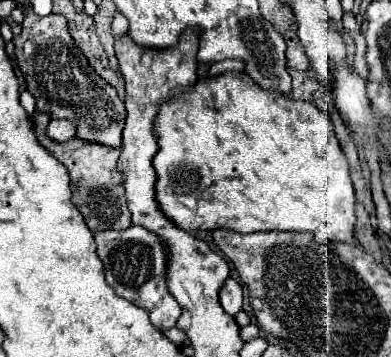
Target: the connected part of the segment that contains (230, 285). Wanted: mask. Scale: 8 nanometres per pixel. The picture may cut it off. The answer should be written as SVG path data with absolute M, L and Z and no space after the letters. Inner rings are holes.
M229 277L223 283L223 287L219 291L219 301L221 301L221 307L229 315L235 315L235 313L241 311L241 307L243 307L243 289L241 289L241 285L233 277Z

